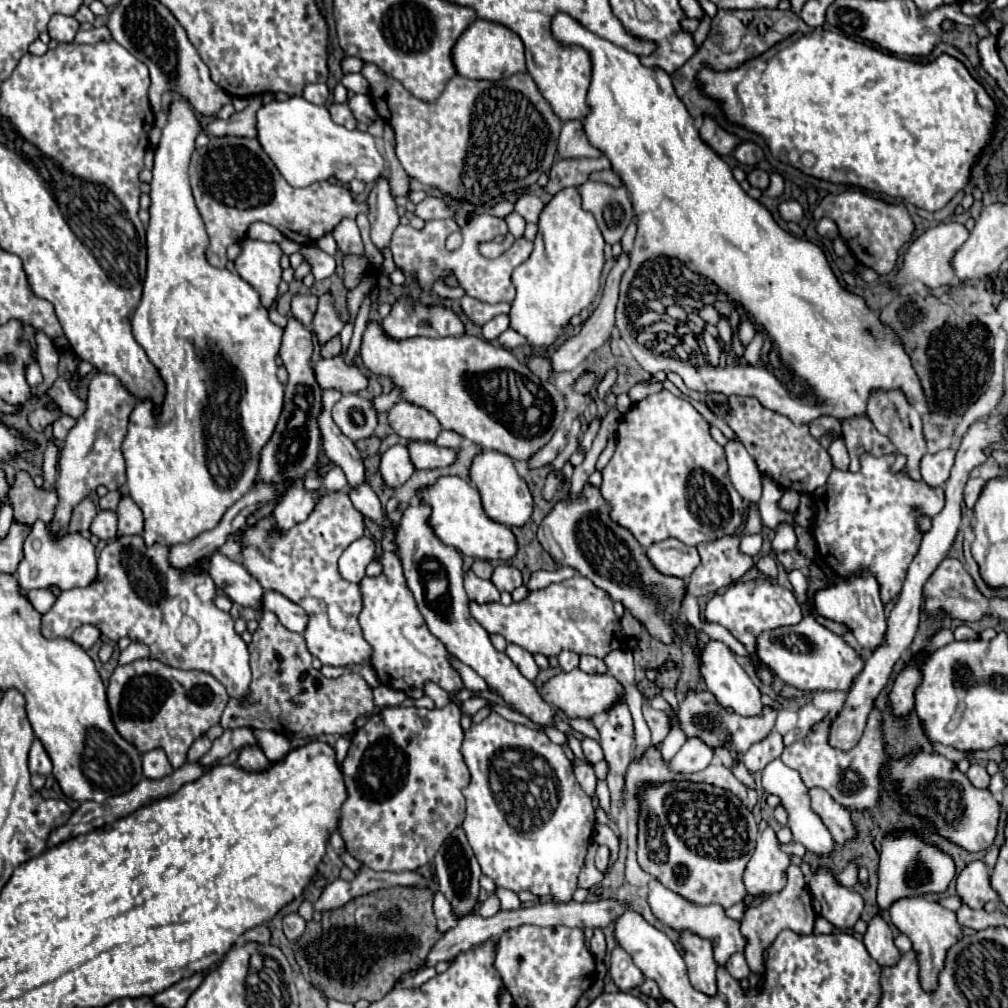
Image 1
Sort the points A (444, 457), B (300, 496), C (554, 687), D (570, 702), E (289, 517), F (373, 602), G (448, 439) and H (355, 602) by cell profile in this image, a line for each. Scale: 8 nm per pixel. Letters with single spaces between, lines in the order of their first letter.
A
B E
C D
F
G
H

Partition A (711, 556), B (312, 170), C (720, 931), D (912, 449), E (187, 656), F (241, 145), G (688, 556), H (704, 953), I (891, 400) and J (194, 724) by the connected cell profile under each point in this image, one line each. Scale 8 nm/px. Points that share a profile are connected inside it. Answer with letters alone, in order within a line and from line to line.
A
B
C
D I
E
F
G
H
J

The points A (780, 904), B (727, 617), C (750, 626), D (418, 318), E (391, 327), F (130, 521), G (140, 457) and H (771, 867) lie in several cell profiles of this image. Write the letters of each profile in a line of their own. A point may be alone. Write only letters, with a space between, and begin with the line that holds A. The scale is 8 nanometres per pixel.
A
B C
D E
F
G
H

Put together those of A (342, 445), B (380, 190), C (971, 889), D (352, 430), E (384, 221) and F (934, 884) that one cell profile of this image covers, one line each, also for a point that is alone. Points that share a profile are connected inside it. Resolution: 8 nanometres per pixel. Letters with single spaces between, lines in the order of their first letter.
A
B E
C
D
F

